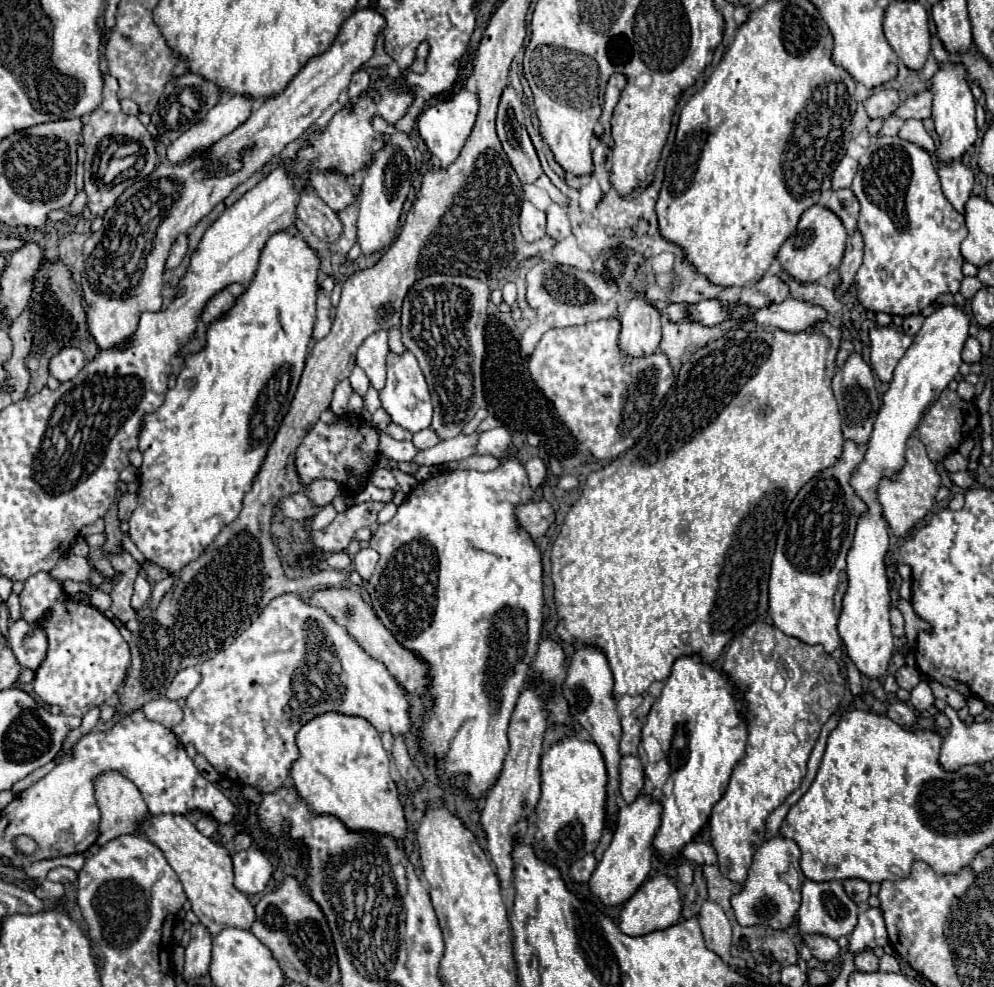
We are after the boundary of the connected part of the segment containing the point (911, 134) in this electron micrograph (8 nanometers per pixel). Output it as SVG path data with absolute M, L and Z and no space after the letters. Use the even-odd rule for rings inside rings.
M907 119L905 125L903 125L901 131L899 131L899 137L903 137L905 141L911 141L911 143L927 149L927 151L935 151L933 139L931 139L929 133L925 131L923 123L917 121L917 119Z

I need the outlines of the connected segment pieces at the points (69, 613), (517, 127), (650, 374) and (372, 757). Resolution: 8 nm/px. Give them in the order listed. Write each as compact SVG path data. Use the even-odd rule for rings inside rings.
M35 573L29 577L19 599L23 619L41 623L49 639L47 657L35 671L33 681L35 693L45 703L59 705L65 715L83 717L89 709L103 705L121 689L131 665L131 655L127 641L113 621L91 605L69 601L61 583L51 579L49 573ZM45 611L49 611L49 617L45 617Z
M507 87L501 95L499 113L496 116L496 132L521 183L535 183L543 175L543 169L525 129L523 103L519 101L513 87Z
M617 319L595 321L577 327L565 327L565 329L549 329L537 343L527 365L537 387L553 403L557 417L577 437L577 441L585 445L595 459L601 461L611 461L633 447L637 437L643 431L647 431L647 425L653 413L657 411L661 399L675 383L675 373L665 353L657 351L653 355L635 361L633 357L621 351L619 333L621 333L621 325Z
M325 713L323 717L311 719L297 733L297 747L301 757L291 767L291 777L295 781L297 793L305 799L317 815L335 815L349 831L355 833L381 833L393 837L395 841L405 841L407 821L403 815L403 805L399 801L397 785L391 777L391 759L381 745L377 729L363 721L361 717L343 717L339 713Z

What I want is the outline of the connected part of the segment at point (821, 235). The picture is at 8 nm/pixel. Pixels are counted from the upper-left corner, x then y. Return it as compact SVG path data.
M813 205L803 213L795 233L781 245L777 253L777 261L783 267L783 271L787 271L795 281L815 283L839 267L845 241L847 241L847 233L839 217L835 217L835 213L831 213L823 205Z

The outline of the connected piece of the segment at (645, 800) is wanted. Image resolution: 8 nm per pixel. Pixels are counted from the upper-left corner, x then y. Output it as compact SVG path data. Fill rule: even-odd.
M643 793L631 805L621 805L613 841L609 849L603 853L589 881L589 893L595 895L603 907L617 907L625 903L649 877L651 859L653 859L651 841L659 827L659 815L661 815L661 805Z

